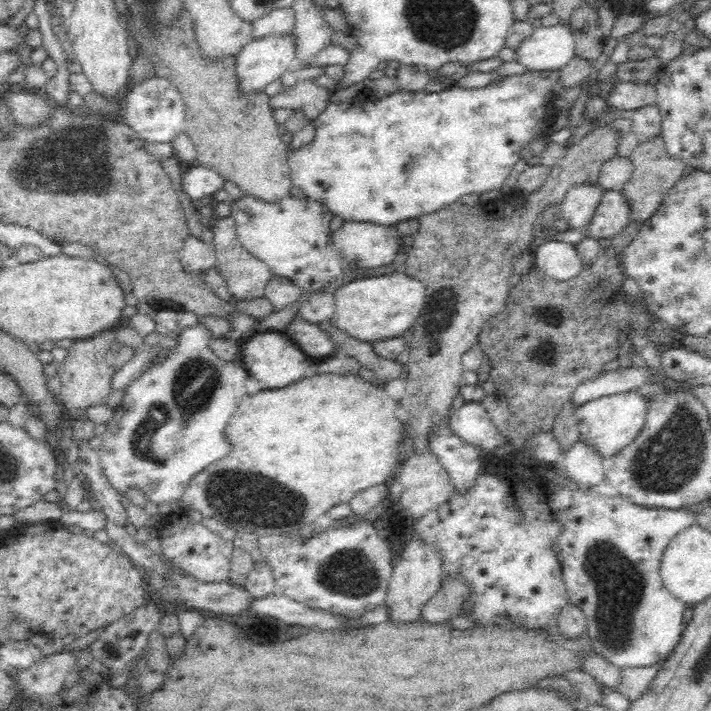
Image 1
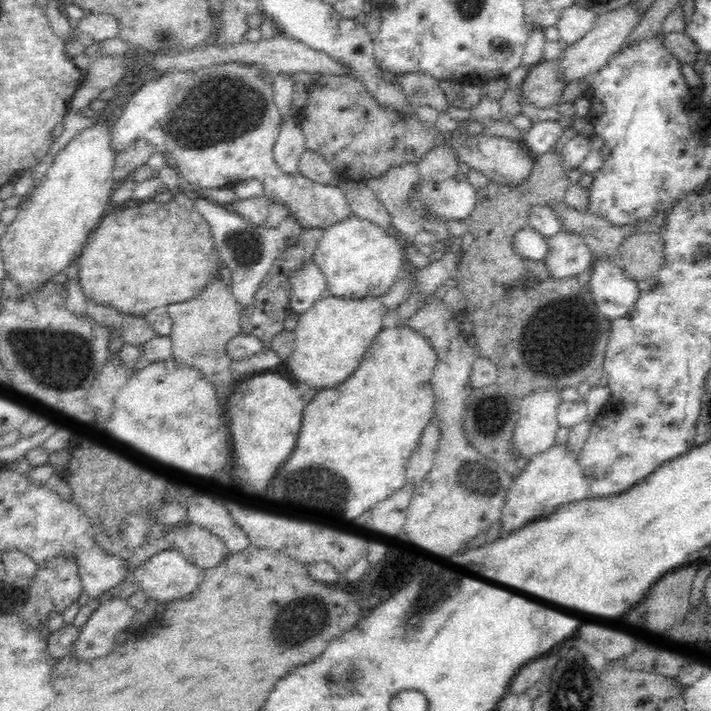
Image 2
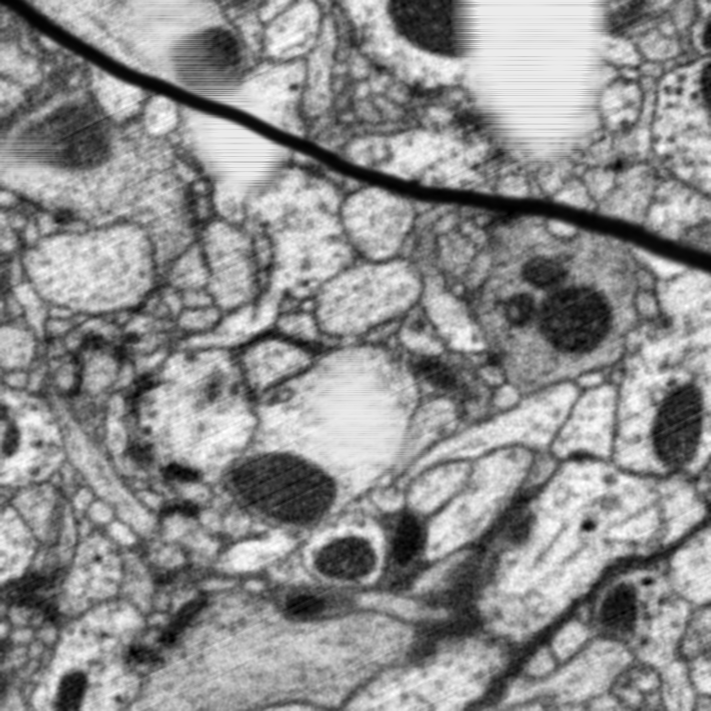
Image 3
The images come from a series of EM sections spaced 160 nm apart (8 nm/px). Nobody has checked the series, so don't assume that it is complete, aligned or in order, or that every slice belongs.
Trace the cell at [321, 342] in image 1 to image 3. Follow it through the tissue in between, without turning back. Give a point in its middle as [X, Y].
[295, 325]

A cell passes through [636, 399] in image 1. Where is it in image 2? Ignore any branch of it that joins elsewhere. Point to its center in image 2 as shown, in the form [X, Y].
[552, 478]

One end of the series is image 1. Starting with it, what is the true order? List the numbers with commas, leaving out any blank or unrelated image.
1, 3, 2

